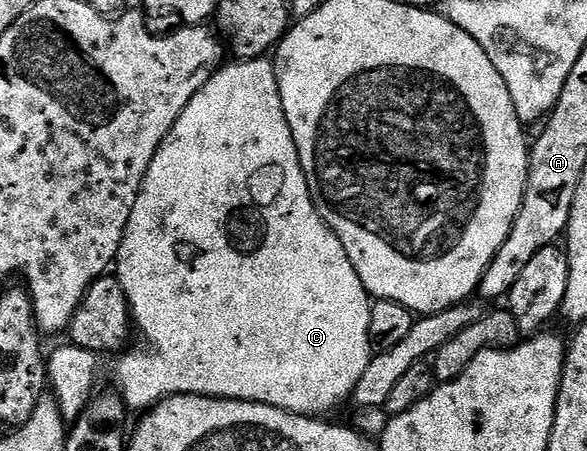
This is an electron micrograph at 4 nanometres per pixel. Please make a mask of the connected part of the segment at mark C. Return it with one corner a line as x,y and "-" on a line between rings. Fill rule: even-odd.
267,57
232,60
221,65
201,90
186,104
186,112
178,116
168,138
158,148
154,160
144,177
136,203
130,212
130,220
124,229
124,239
116,254
114,276
122,284
128,301
131,321
144,333
152,345
152,358
124,358
116,366
118,393
129,411
147,412
163,398
175,394
197,394
203,398
228,398
239,402
257,402
305,416
328,416
335,406
351,399
362,372
372,361
370,348
370,312
373,299
368,289
358,280
342,240
338,240
331,228
316,211
302,164
298,160
298,148
286,124
286,112
278,92
275,65

